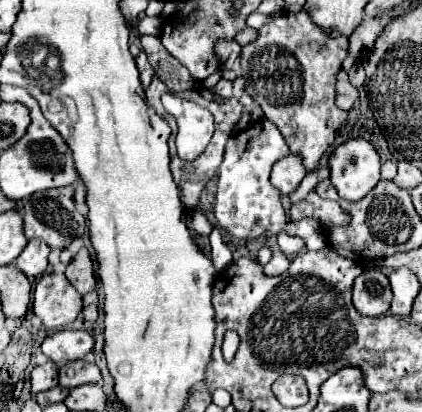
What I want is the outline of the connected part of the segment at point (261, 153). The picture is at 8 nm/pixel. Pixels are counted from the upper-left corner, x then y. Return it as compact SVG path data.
M264 118L260 122L254 122L250 128L242 132L244 136L240 138L244 140L244 144L240 142L230 144L230 138L228 138L224 162L218 168L218 192L212 206L216 224L222 230L226 230L230 236L246 242L266 234L280 234L280 230L286 230L292 236L300 236L306 244L306 250L322 250L322 246L326 246L326 236L322 226L314 222L313 218L303 218L300 222L288 222L280 202L280 194L270 184L272 166L280 158L290 154L288 144L280 134L278 126Z

